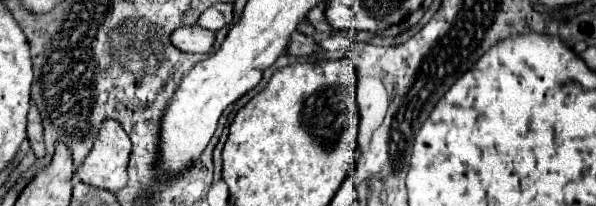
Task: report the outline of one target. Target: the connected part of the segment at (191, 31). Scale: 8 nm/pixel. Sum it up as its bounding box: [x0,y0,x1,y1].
[170,26,214,52]

